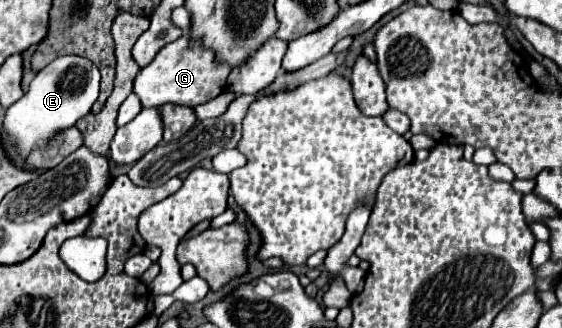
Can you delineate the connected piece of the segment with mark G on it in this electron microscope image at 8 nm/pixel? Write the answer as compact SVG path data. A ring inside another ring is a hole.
M184 33L178 41L162 47L154 61L140 69L134 79L134 95L138 95L144 109L160 107L164 103L194 107L212 101L222 91L226 91L226 77L232 69L228 65L216 65L214 53L210 49L204 49L200 43L196 43L190 49L190 37ZM224 79L224 87L222 87Z

